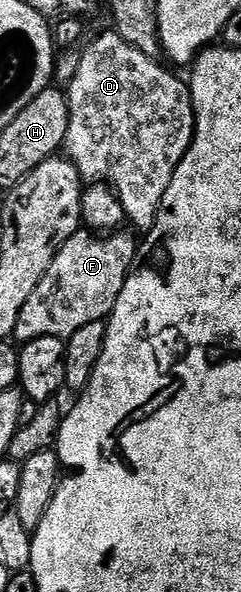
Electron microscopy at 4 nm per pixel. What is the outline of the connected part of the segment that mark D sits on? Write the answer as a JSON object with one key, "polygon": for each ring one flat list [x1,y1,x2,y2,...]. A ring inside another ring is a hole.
{"polygon":[[109,31,109,33,105,33,102,35,101,38,98,39,97,42,94,43,94,45,86,44,84,46,85,54,82,55,81,61,80,57,79,60,76,62,75,68,73,70,73,77,70,79,69,82,67,82,67,96,69,99,69,126,67,127,67,135,65,136,65,144,63,146,64,152,68,154,68,156,71,158,74,165,78,166,84,174,86,178,89,179,97,179,100,177,97,177,100,175,100,173,105,173,108,171,108,169,113,169,116,167,116,165,130,165,131,168,133,168,133,209,131,205,131,217,133,220,133,217,135,220,138,221,139,224,142,225,142,227,148,226,150,224,151,218,156,214,157,212,157,206,160,205,161,200,163,199,163,195,167,195,167,187,171,183,171,179,175,175,175,171,179,167,179,163,182,159,185,157,185,152,188,151,188,149,191,147,191,143,193,142,193,122,195,120,193,115,193,96,189,94,189,86,186,84,184,80,180,81,179,78,176,77,173,73,168,73,167,70,164,69,163,66,160,65,160,60,148,57,146,53,143,51,139,51,135,47,131,47,131,43,127,43,121,36,118,35,115,31]]}

